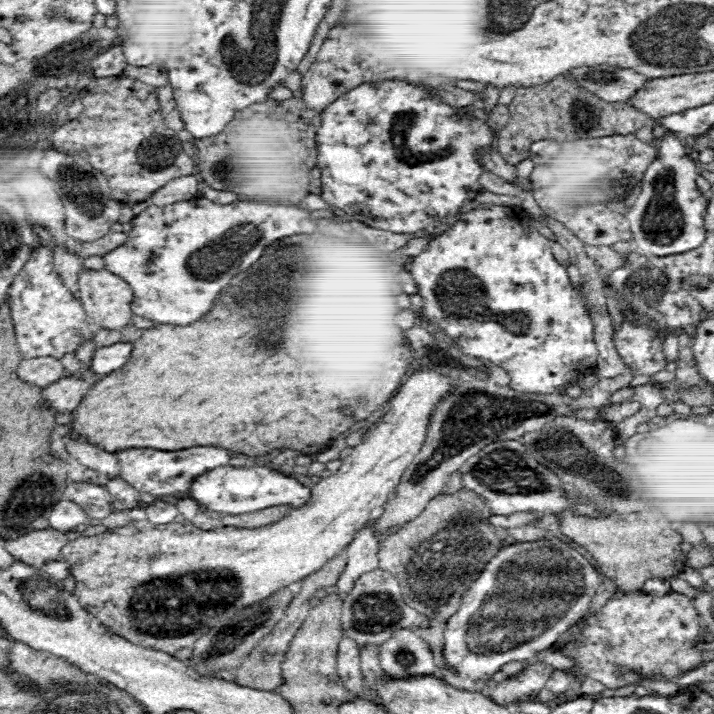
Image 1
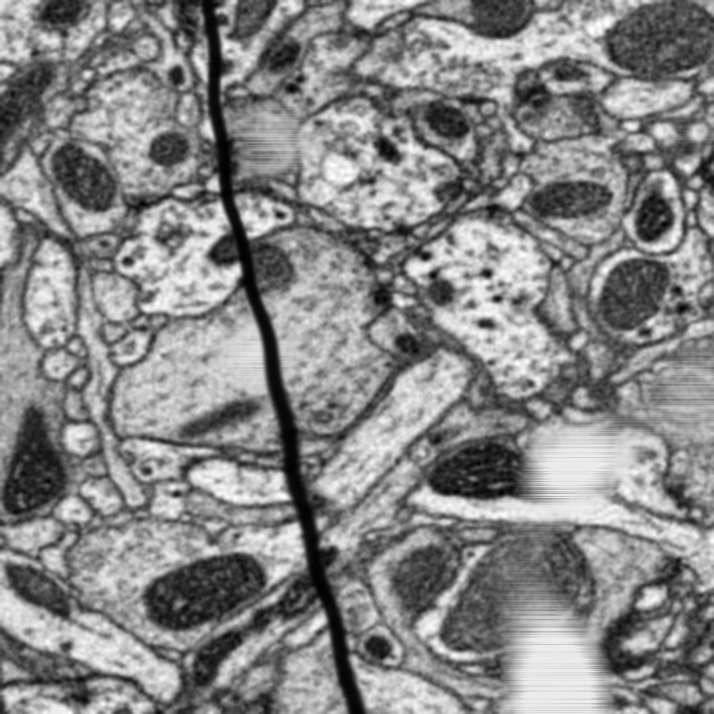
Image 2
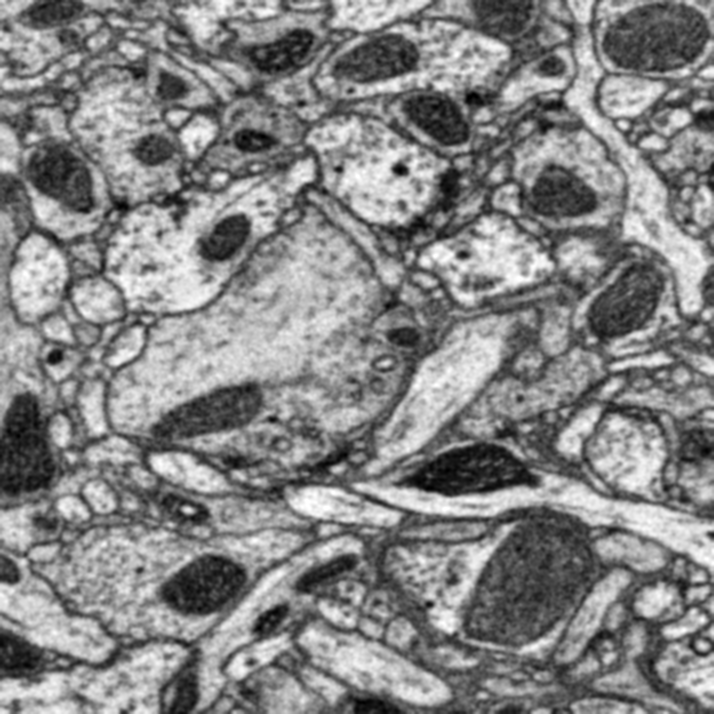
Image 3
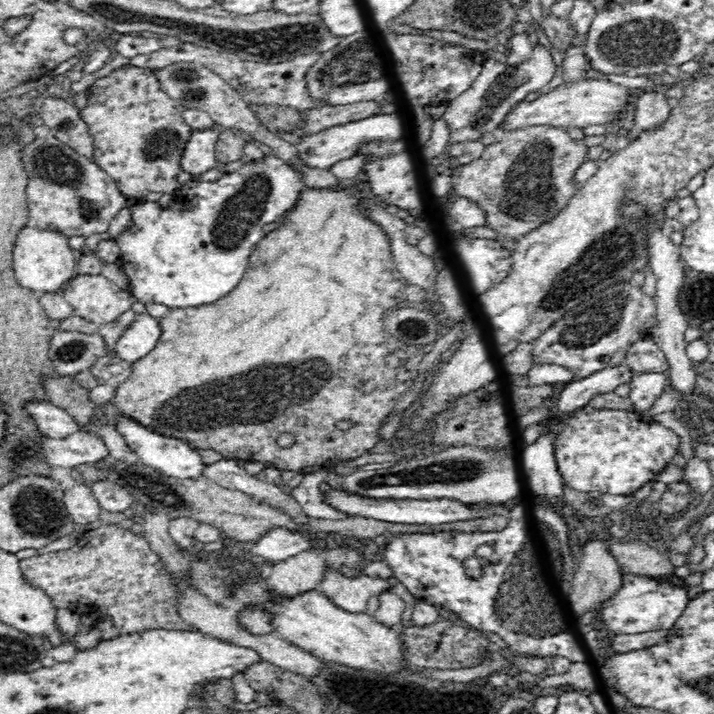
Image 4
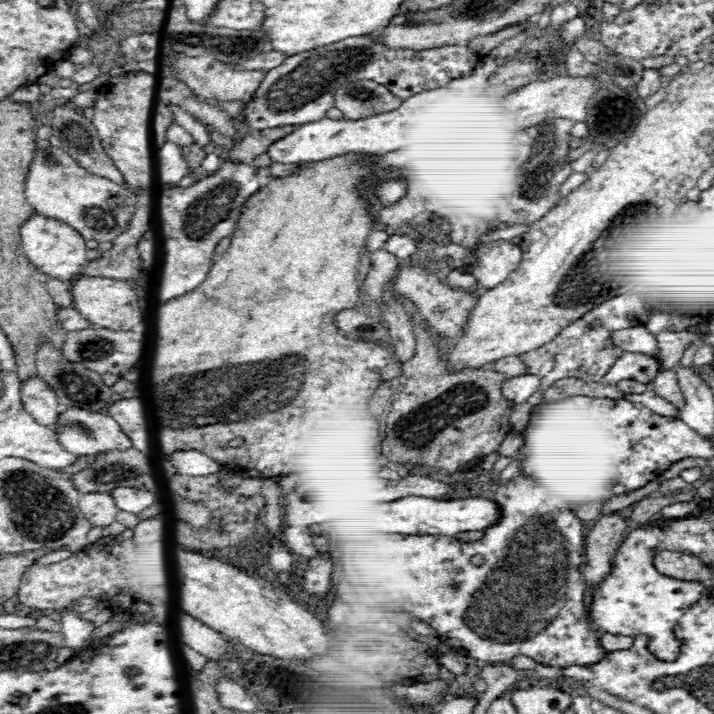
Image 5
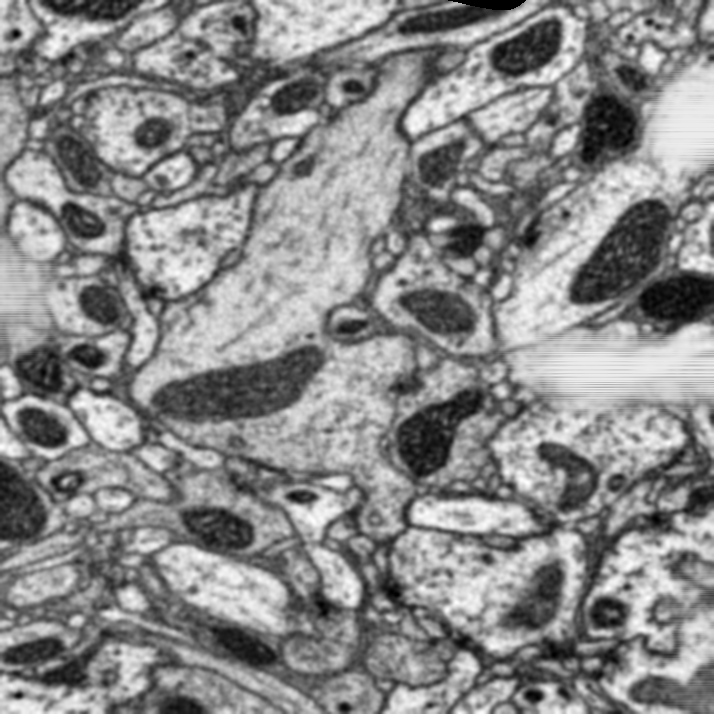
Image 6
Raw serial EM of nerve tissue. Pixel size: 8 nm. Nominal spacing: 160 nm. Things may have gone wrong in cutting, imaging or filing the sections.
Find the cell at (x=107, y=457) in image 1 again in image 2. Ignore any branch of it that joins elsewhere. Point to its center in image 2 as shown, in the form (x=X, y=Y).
(x=82, y=440)

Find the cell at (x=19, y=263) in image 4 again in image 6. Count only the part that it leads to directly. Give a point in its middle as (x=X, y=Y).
(x=39, y=238)

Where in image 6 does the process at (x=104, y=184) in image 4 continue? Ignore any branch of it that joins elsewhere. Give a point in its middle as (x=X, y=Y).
(x=95, y=224)

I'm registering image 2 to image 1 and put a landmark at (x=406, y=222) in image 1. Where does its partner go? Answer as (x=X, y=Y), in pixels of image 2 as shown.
(x=396, y=224)

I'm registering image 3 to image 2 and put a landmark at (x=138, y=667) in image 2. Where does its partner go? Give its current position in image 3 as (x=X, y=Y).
(x=132, y=668)

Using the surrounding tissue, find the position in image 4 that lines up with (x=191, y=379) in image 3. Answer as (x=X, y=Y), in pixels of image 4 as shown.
(x=199, y=376)

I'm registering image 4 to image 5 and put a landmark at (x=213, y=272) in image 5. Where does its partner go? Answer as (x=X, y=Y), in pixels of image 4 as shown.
(x=243, y=268)

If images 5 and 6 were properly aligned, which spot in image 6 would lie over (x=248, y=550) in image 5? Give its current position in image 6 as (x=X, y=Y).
(x=273, y=548)

